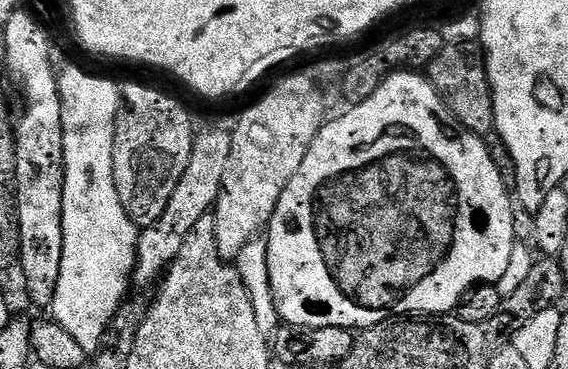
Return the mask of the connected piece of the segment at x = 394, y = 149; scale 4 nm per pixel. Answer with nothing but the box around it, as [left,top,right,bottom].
[267,72,515,332]

